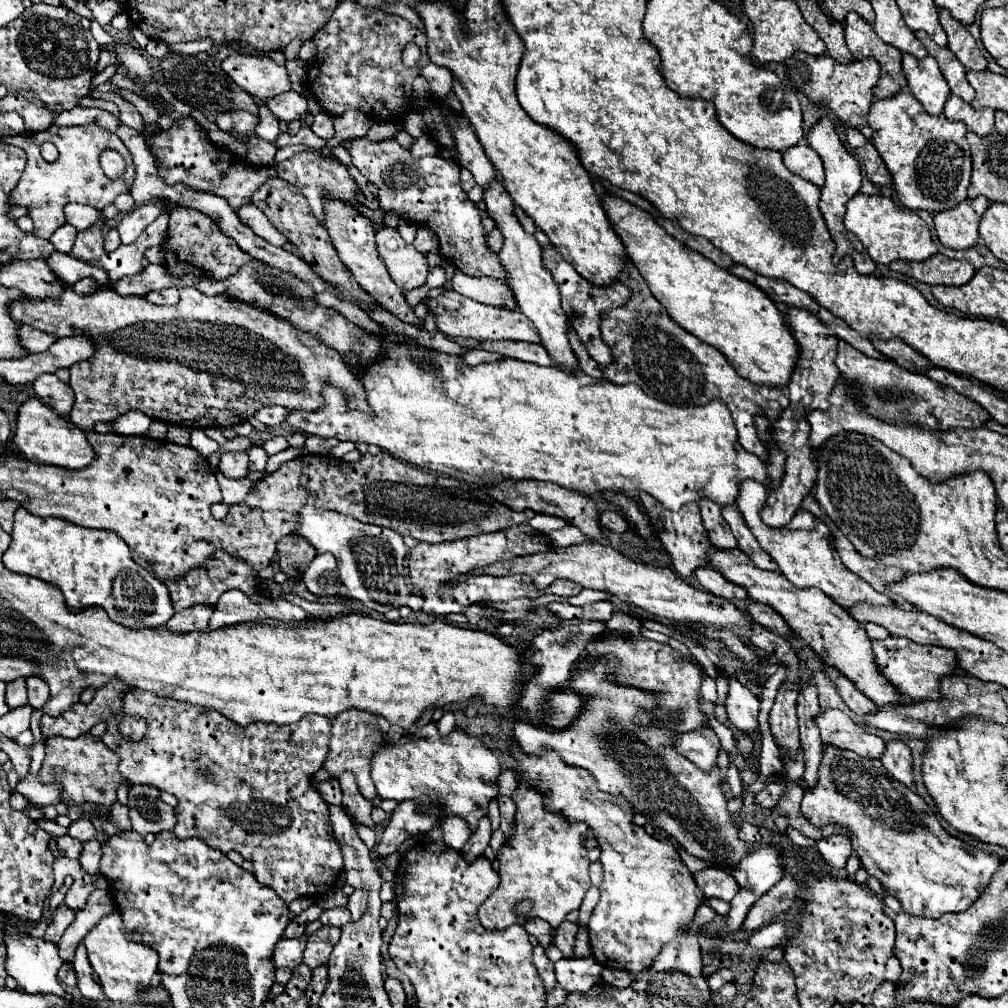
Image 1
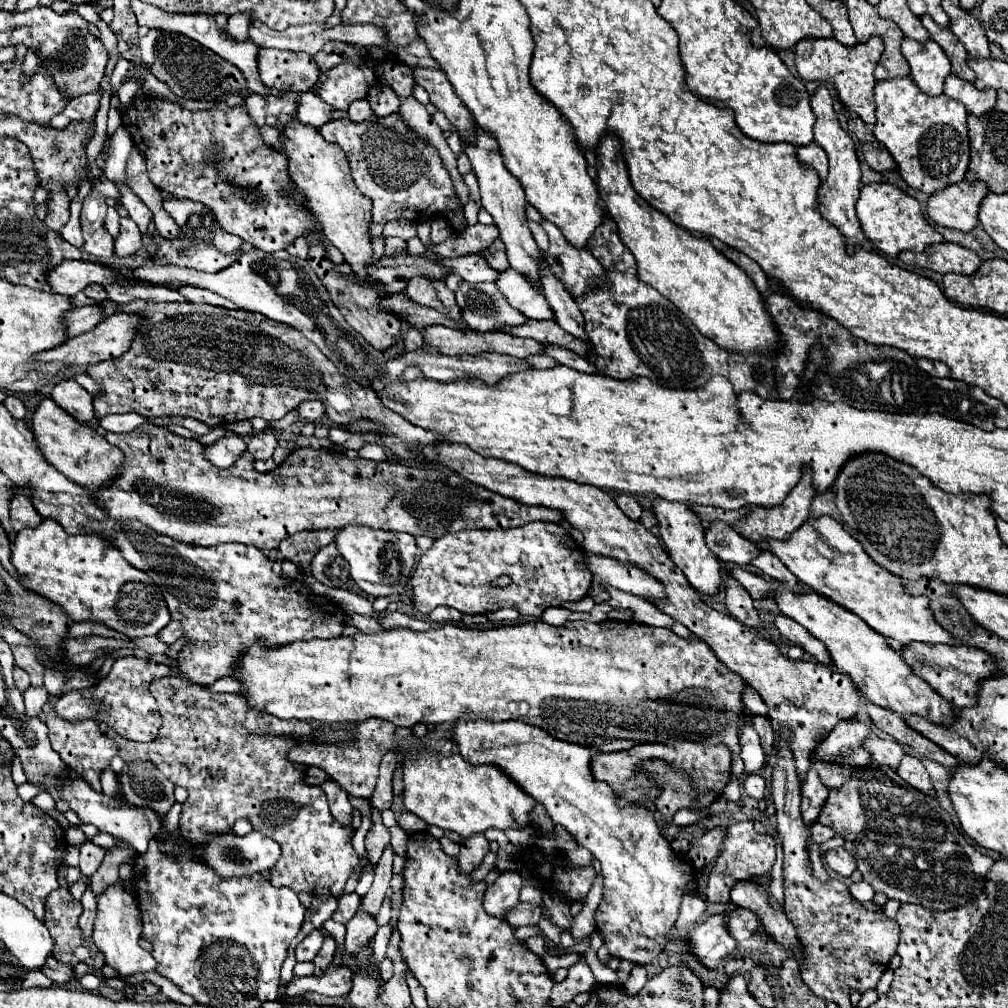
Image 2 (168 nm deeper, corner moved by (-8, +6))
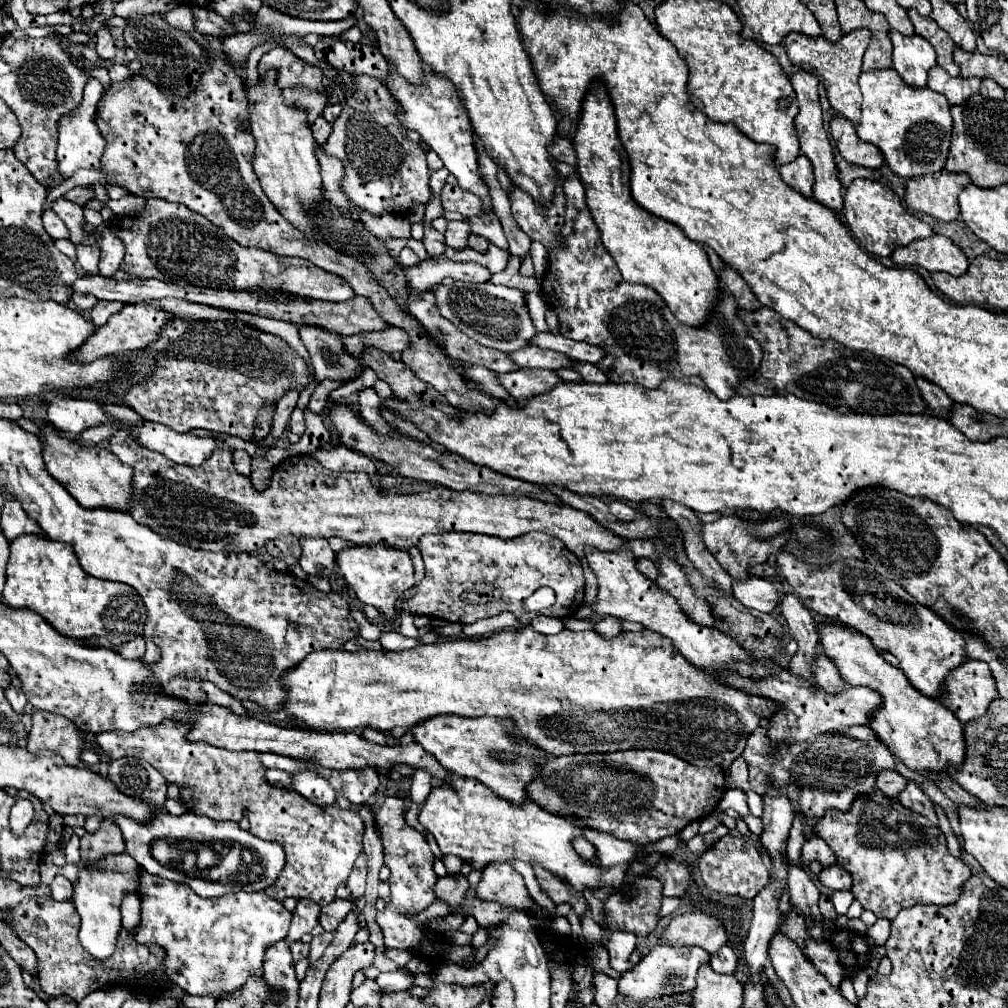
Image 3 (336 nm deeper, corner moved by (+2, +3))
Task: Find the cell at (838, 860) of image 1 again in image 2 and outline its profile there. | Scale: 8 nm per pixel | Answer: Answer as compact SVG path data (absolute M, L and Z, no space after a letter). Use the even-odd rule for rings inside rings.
M841 847L837 851L827 851L825 861L835 873L839 873L843 877L849 877L857 869L857 863L855 863L853 855L849 851L845 851L845 847Z

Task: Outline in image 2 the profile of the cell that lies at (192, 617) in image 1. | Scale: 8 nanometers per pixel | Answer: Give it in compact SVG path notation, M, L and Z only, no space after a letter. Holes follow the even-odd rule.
M171 621L165 629L161 629L161 633L157 635L163 643L167 643L167 645L171 645L171 643L175 643L179 637L183 637L183 629L179 627L179 621Z

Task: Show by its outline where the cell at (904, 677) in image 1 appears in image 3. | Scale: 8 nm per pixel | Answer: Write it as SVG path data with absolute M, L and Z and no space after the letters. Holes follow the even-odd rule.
M969 660L955 668L945 680L947 694L943 694L941 704L945 704L963 724L977 720L987 712L991 700L999 698L995 680L987 664Z

